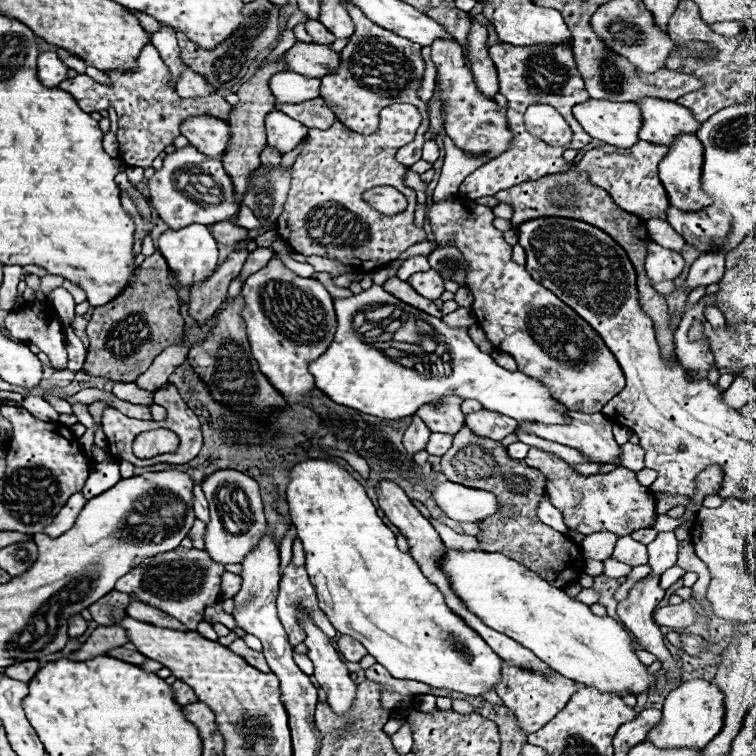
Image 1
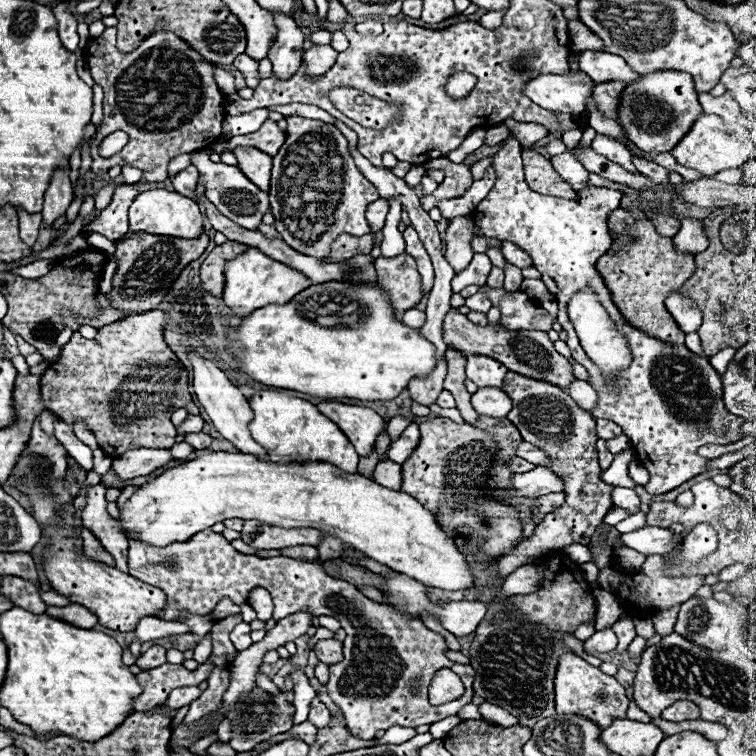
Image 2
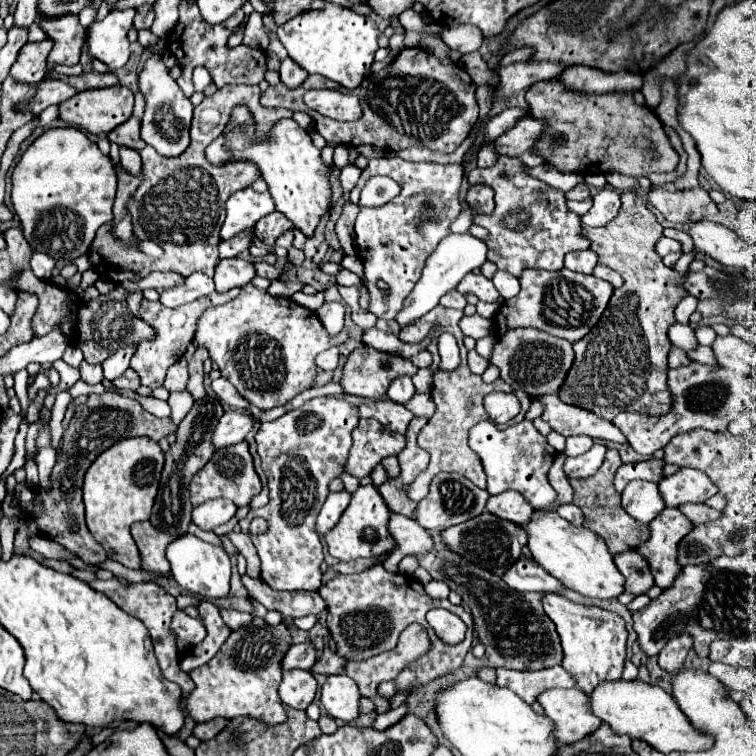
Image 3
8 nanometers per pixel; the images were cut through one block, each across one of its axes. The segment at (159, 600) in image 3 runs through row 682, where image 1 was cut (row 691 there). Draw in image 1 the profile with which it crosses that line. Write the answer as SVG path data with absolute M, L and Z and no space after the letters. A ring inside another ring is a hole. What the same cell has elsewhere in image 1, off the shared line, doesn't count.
M176 680L174 684L172 684L172 688L176 690L176 702L178 704L182 704L182 706L186 706L186 704L192 704L192 702L198 702L198 698L194 696L194 690L190 688L190 686L186 686L186 684L182 684L180 680Z

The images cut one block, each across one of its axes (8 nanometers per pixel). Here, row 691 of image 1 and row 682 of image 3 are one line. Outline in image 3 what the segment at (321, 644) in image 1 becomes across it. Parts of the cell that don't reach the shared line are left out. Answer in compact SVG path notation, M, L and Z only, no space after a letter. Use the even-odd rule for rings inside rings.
M330 674L320 690L320 702L328 716L350 722L358 716L358 684L344 674Z

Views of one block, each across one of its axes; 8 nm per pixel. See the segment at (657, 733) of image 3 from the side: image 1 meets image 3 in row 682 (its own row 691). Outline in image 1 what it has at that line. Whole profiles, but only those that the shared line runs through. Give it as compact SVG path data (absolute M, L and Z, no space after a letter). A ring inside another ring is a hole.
M446 550L442 568L450 576L452 590L470 612L486 626L532 650L562 676L584 686L594 686L600 692L614 692L620 696L638 696L658 684L656 674L650 674L648 666L638 660L632 638L620 622L610 616L592 614L586 604L550 586L516 560L498 552Z

